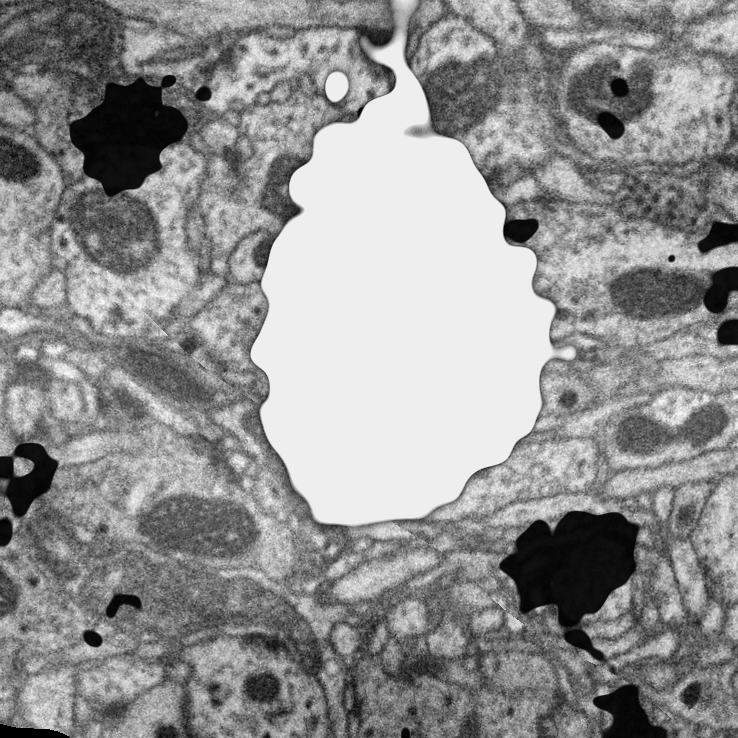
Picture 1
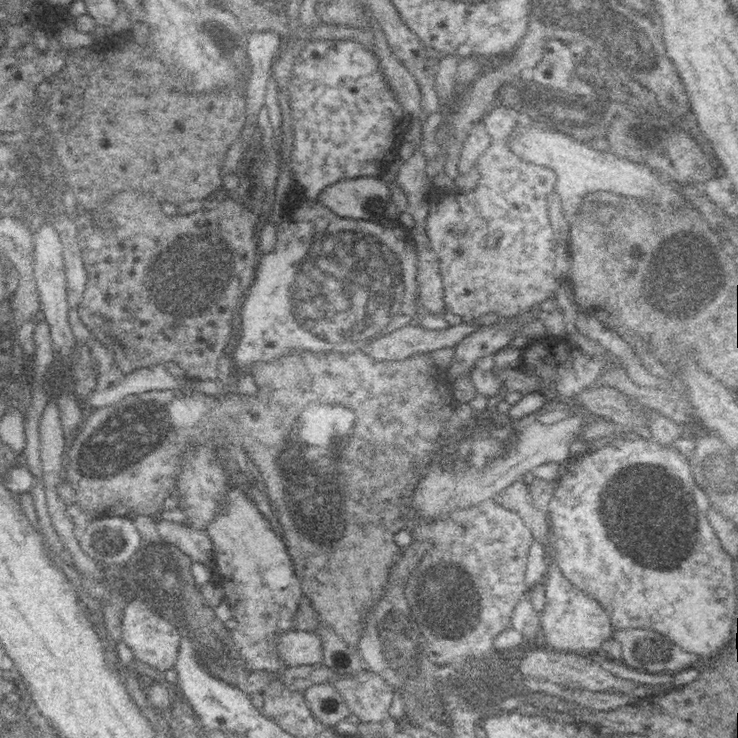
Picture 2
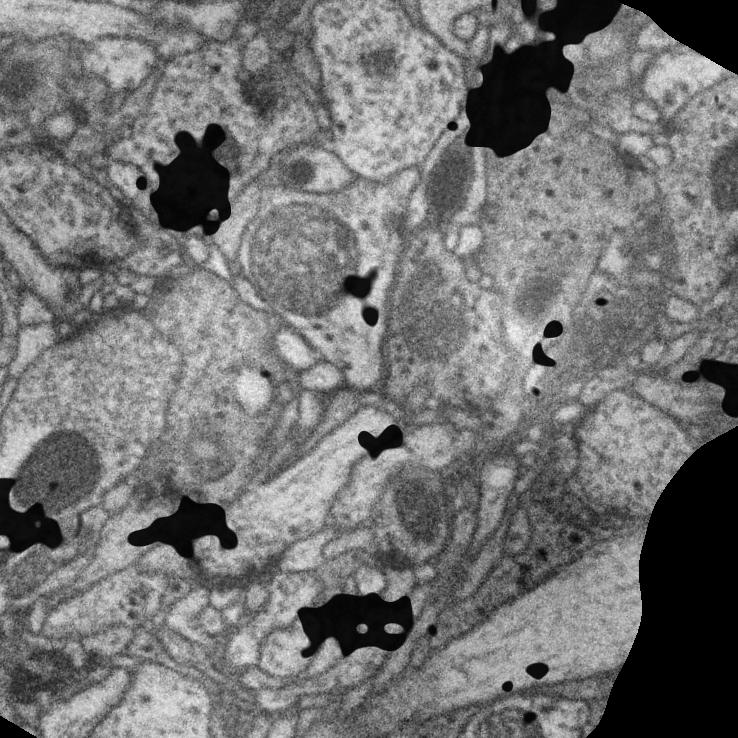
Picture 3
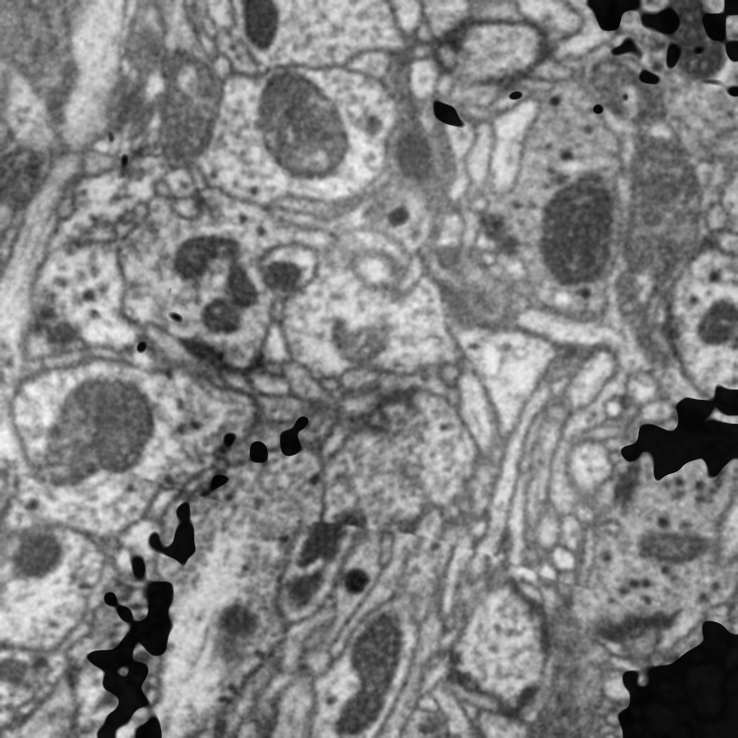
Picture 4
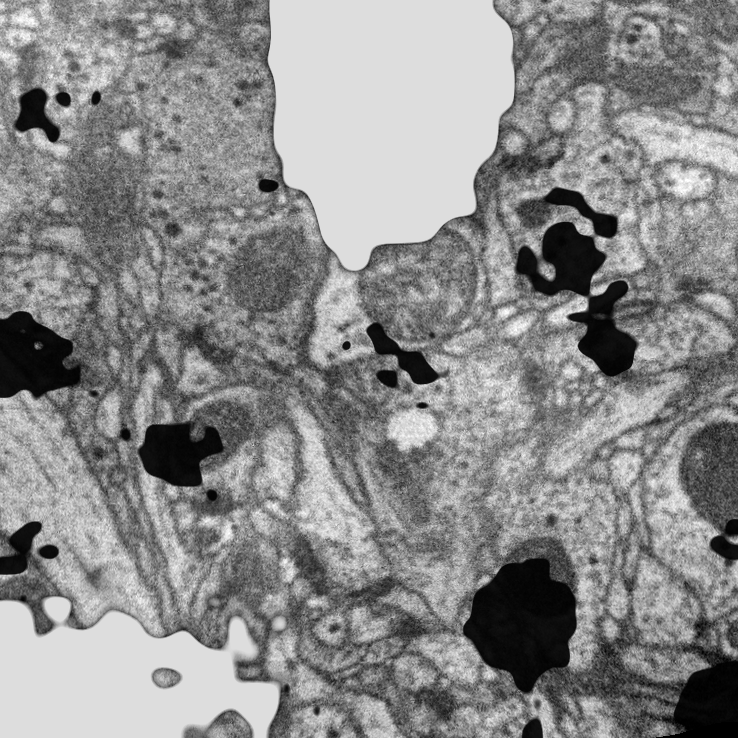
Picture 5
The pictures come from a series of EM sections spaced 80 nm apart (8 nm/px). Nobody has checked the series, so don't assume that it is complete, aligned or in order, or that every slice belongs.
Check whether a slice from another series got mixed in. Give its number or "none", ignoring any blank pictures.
none

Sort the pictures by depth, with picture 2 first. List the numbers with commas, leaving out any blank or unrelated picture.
2, 5, 3, 1, 4

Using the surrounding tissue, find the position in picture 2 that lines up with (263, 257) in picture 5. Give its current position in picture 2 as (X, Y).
(191, 260)

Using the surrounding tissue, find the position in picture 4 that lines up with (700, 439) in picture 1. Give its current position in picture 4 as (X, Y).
(366, 719)

